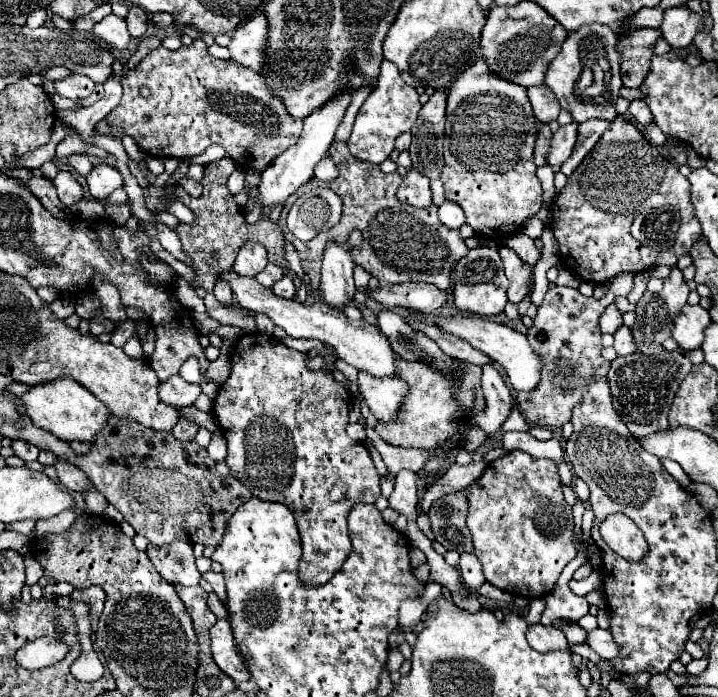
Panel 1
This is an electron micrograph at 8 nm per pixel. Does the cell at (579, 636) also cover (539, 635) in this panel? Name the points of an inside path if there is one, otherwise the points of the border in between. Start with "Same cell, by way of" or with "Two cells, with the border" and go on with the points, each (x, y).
Two cells, with the border (554, 625), (563, 631), (563, 634), (565, 634), (567, 642), (570, 643)

